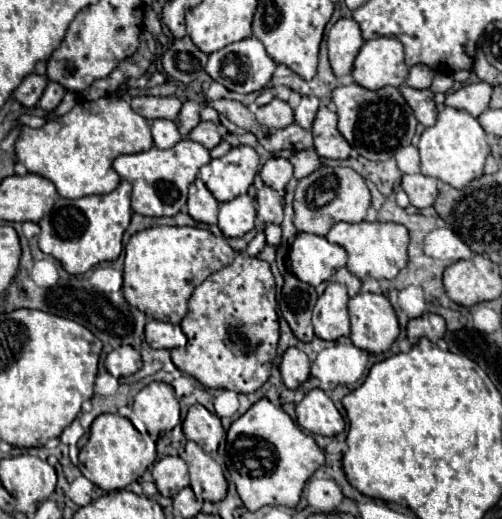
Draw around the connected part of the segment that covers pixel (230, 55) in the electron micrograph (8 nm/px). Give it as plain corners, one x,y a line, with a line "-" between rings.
250,36
250,38
228,44
226,48
210,54
210,60
206,64
206,72
210,74
210,78
214,82
226,86
228,90
238,92
238,94
250,94
250,92
258,92
258,90
262,90
262,88
266,88
270,84
276,66
278,66
278,62
274,62
268,56
262,42
258,38
254,38
254,36

